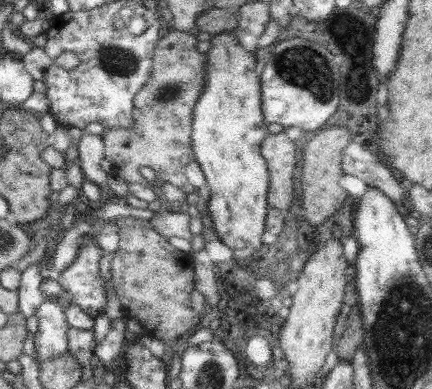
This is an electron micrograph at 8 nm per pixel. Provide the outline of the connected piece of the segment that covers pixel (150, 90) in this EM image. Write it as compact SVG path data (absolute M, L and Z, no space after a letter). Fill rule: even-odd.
M174 30L160 38L156 43L152 63L152 73L147 83L134 96L132 115L134 129L130 133L119 130L106 130L102 133L104 155L108 160L117 160L113 172L120 174L128 182L154 187L160 181L181 187L181 190L193 197L195 187L184 175L188 163L194 161L192 149L192 115L194 105L205 91L204 69L208 56L196 49L198 39L195 35ZM139 169L154 169L156 181L148 181Z

